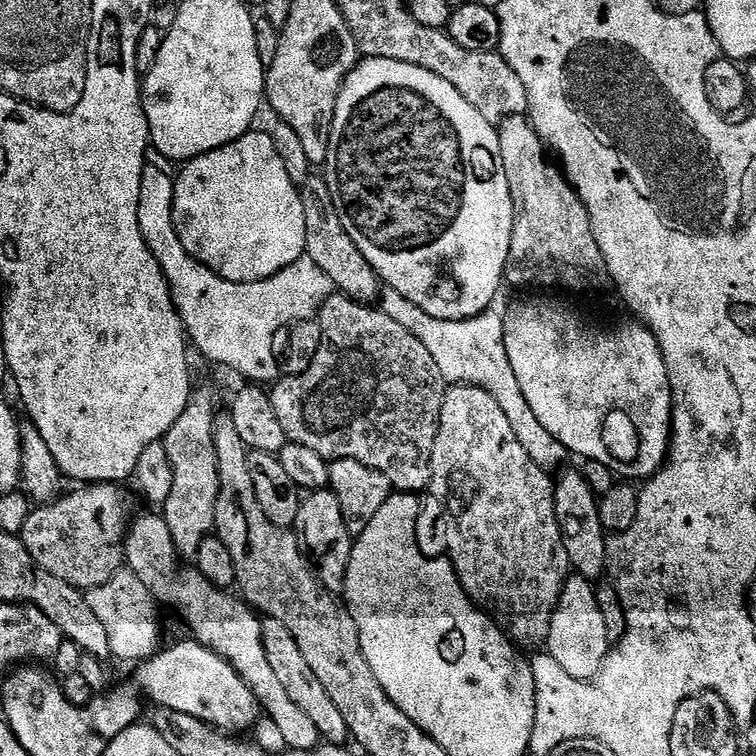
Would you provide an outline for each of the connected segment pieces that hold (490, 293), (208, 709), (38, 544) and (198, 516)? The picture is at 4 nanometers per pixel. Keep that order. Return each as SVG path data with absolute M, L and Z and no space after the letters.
M390 58L361 59L345 78L344 88L338 98L338 106L334 110L334 126L330 130L330 150L328 161L322 165L322 177L333 195L334 206L338 217L342 220L347 234L354 240L354 245L365 256L366 261L391 291L402 294L404 300L414 302L430 318L443 320L468 320L472 316L481 316L493 307L492 299L496 296L500 284L505 283L504 267L510 254L510 238L514 226L514 206L510 182L506 178L506 170L502 162L502 146L497 125L491 124L446 78L434 74L430 70L422 70L422 66L410 66L410 62L394 62Z
M185 638L181 644L176 644L173 648L166 648L157 651L152 659L143 661L137 667L140 669L136 672L136 684L153 700L151 702L153 705L190 714L190 718L196 718L225 734L244 734L247 733L244 732L247 728L251 729L255 725L258 719L256 696L250 690L250 686L242 682L242 678L236 673L234 666L230 666L228 660L223 660L218 654L214 654L191 638Z
M96 482L82 487L53 504L29 511L19 532L30 558L54 577L81 590L104 585L124 564L124 541L130 526L127 494L112 482Z
M197 387L186 410L182 410L182 418L170 426L162 441L174 470L174 486L170 486L170 498L162 505L162 515L166 526L170 526L170 538L174 538L174 546L181 557L195 557L203 540L213 535L216 527L220 493L218 454L214 450L217 415L215 394L208 388Z

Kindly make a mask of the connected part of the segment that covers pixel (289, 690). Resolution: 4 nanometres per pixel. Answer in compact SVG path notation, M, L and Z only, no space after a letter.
M271 618L265 619L261 623L261 628L262 642L266 650L266 659L270 662L270 670L274 670L278 682L282 682L286 695L298 706L298 710L302 710L302 714L306 714L306 718L310 718L310 722L314 722L320 739L325 745L347 745L350 737L346 721L342 719L338 706L334 706L330 694L326 694L322 682L318 682L314 670L310 670L306 658L302 658L302 650L298 650L298 642L294 642L294 638L290 638L290 630L286 630L286 626L282 626L282 622Z

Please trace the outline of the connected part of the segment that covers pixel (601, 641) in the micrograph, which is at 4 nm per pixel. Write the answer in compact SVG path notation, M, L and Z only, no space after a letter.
M573 575L564 582L564 593L550 622L546 652L575 680L592 680L602 670L610 645L606 638L606 621L598 606L593 581Z

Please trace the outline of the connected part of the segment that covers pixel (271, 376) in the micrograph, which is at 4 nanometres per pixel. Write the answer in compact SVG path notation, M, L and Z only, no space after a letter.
M145 163L142 170L142 186L138 194L138 226L142 226L142 238L146 246L150 246L150 254L162 266L162 274L172 291L172 301L176 304L176 312L184 323L184 330L191 347L196 348L212 364L221 364L240 376L245 376L245 381L256 386L268 386L281 379L282 364L276 361L276 335L283 333L292 325L303 320L315 320L319 317L320 307L334 294L334 287L325 271L321 269L307 255L298 258L298 262L290 262L286 270L274 274L258 282L230 282L214 270L210 270L202 262L188 253L186 246L176 233L174 226L174 190L176 181L172 176L167 176L157 167Z

